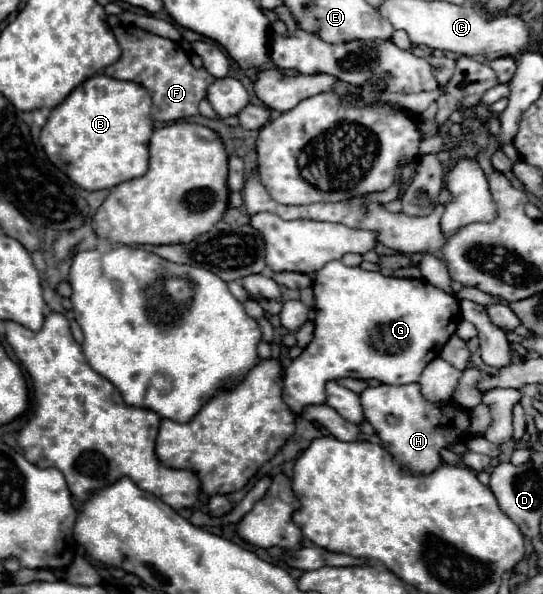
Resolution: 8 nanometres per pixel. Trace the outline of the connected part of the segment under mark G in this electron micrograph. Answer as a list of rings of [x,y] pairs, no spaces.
[[[332,260],[314,274],[314,338],[304,352],[290,362],[284,370],[284,402],[294,414],[300,414],[304,406],[326,402],[326,382],[338,378],[376,378],[382,384],[412,384],[418,382],[424,366],[432,362],[448,338],[456,332],[460,322],[460,300],[454,294],[440,292],[440,288],[428,284],[424,278],[394,278],[380,272],[366,272],[358,266],[344,266],[340,260]]]

